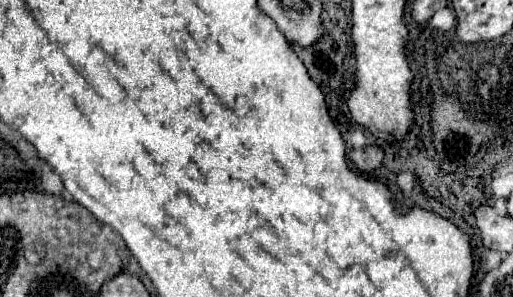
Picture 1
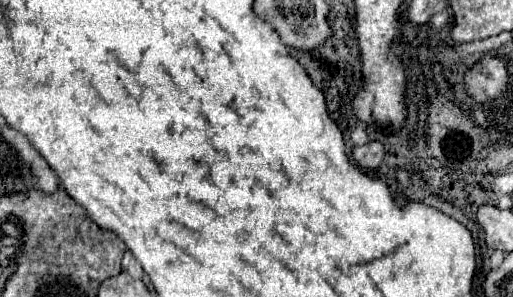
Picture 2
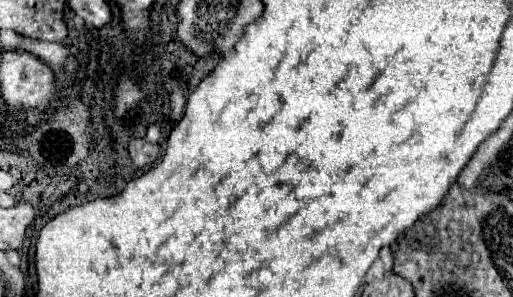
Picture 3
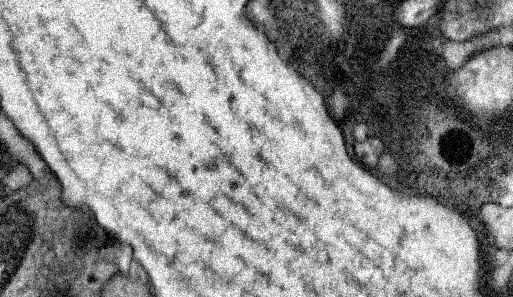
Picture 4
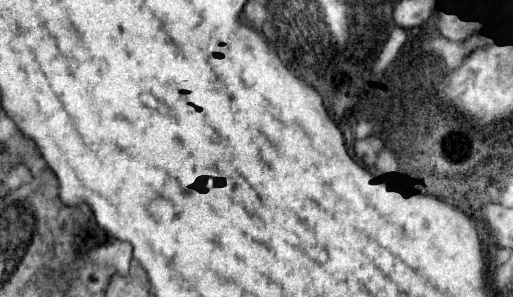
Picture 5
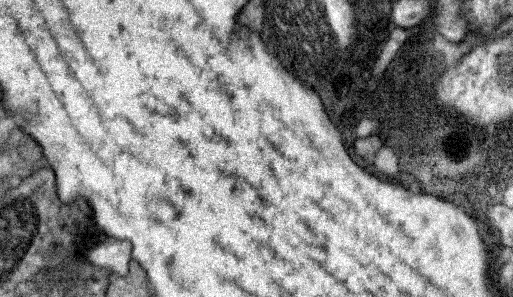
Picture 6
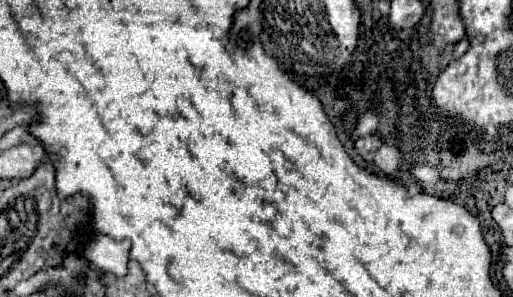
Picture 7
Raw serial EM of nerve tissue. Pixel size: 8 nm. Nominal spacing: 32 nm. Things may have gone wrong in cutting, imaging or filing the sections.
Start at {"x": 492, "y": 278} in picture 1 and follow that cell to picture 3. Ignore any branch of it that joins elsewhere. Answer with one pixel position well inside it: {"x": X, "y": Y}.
{"x": 5, "y": 285}

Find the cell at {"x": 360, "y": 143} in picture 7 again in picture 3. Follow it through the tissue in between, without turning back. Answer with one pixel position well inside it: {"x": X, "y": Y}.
{"x": 142, "y": 154}

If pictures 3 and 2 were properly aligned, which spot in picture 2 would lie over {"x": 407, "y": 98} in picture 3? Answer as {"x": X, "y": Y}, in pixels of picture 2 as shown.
{"x": 105, "y": 98}

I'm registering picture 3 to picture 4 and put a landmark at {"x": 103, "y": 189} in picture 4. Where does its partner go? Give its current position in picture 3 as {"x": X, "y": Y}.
{"x": 409, "y": 189}

